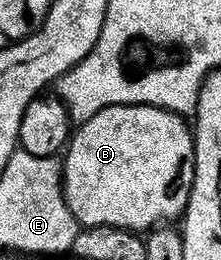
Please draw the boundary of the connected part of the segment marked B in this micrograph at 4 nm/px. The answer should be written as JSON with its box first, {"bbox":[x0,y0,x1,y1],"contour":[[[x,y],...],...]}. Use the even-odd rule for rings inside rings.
{"bbox":[61,103,194,233],"contour":[[[121,103],[100,109],[96,117],[77,124],[61,160],[63,199],[83,228],[122,227],[145,233],[159,225],[181,220],[194,184],[194,133],[191,124],[174,111],[143,103]]]}

